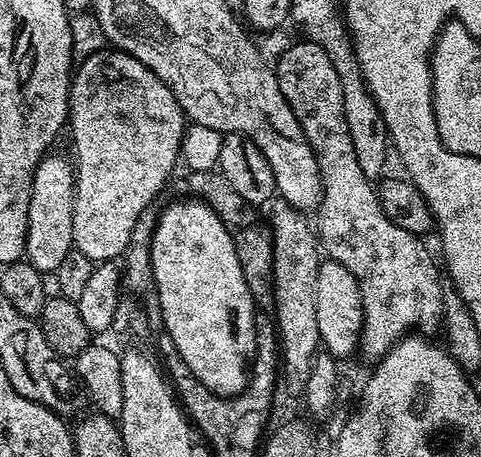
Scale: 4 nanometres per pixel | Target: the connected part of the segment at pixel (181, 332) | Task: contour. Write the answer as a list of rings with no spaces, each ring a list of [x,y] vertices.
[[[181,198],[178,204],[160,209],[150,250],[155,286],[159,290],[162,325],[168,332],[173,332],[179,354],[187,366],[191,366],[199,382],[203,382],[203,386],[207,386],[214,396],[238,396],[245,391],[257,354],[253,295],[251,290],[247,290],[247,278],[243,278],[243,266],[239,266],[239,254],[235,254],[233,238],[234,233],[208,204],[196,198]]]

